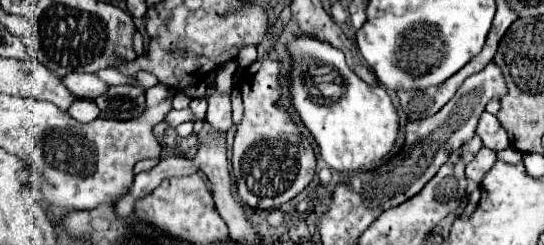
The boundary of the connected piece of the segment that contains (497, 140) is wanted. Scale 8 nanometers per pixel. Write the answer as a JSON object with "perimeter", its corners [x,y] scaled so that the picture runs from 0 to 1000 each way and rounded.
{"perimeter":[[[892,457],[881,490],[881,514],[877,514],[877,547],[884,555],[888,571],[888,596],[917,620],[917,612],[928,612],[936,596],[936,571],[932,571],[932,539],[925,531],[925,514],[917,506],[917,490]]]}

